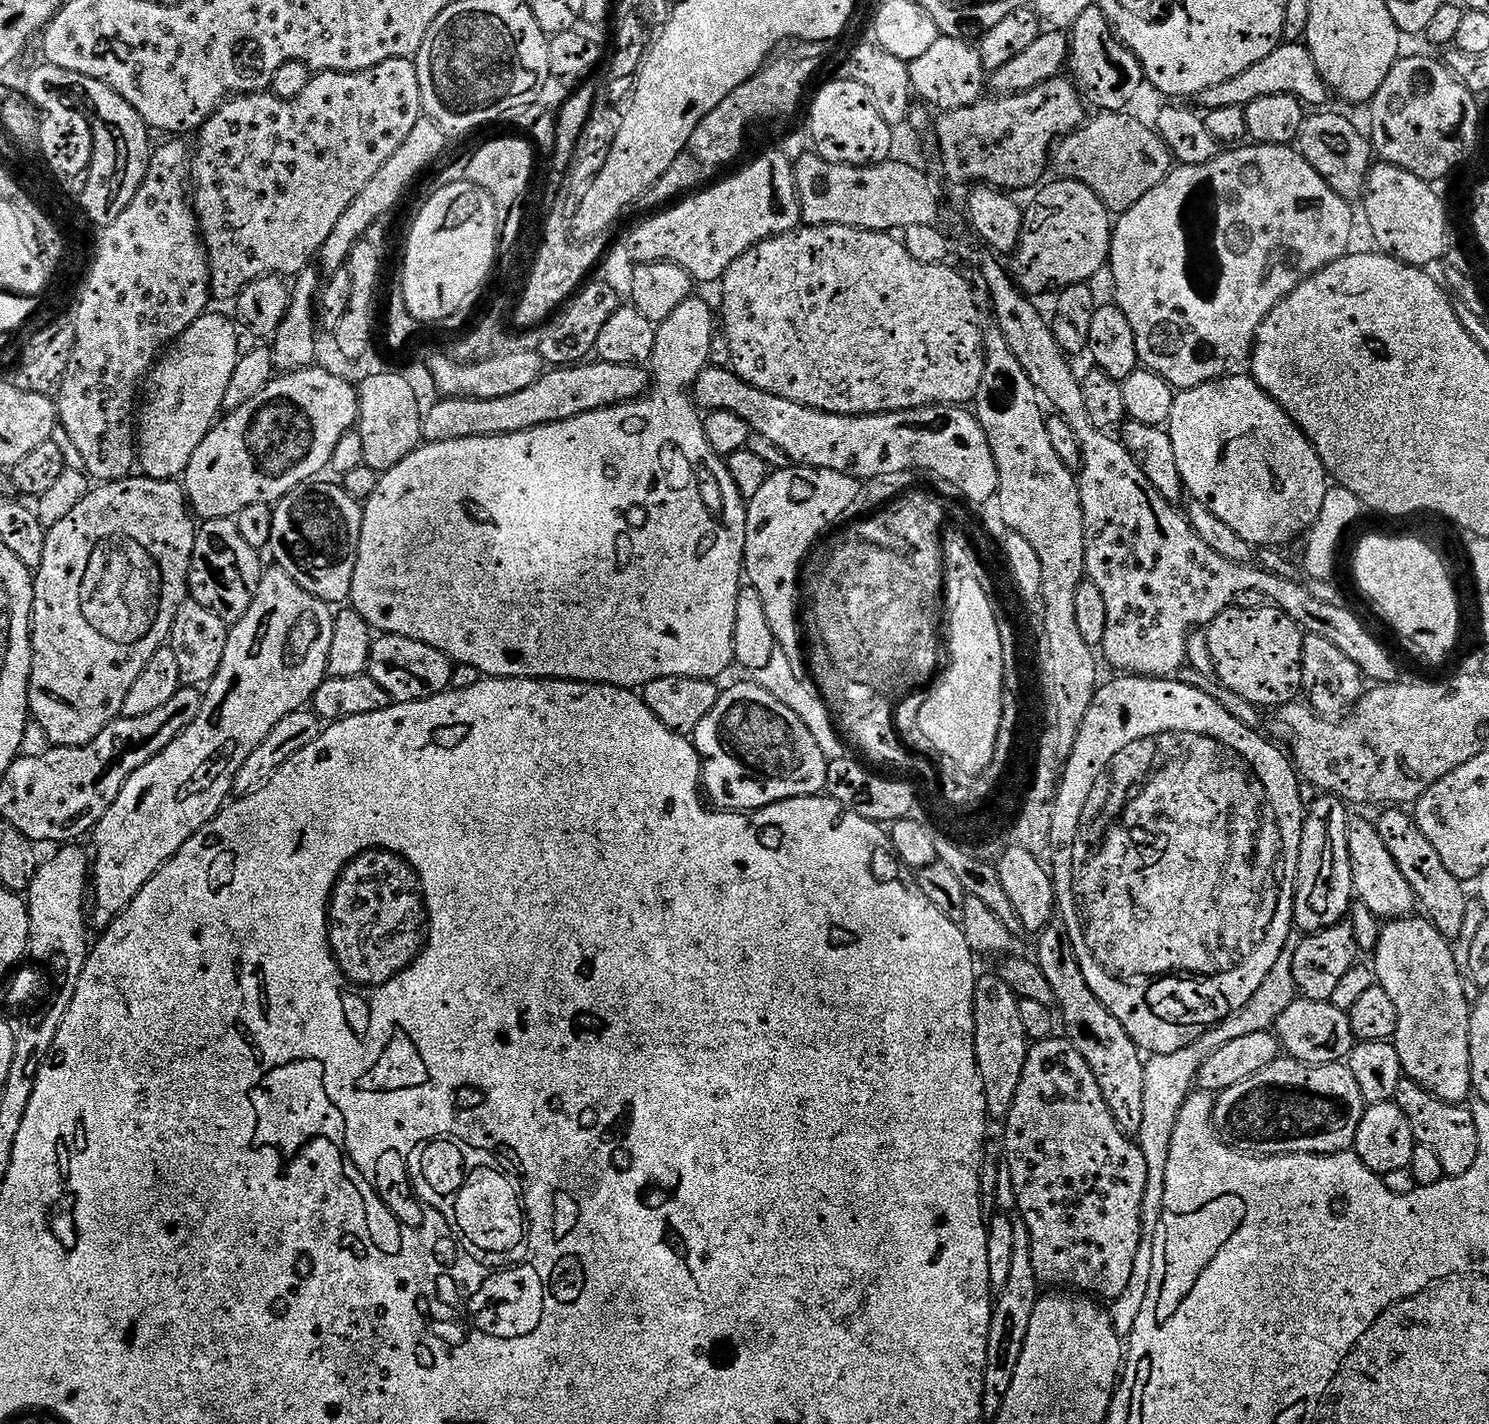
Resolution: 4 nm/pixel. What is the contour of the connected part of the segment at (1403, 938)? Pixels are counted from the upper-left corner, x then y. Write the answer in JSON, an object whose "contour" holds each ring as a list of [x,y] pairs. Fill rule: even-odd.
{"contour":[[[1409,914],[1389,919],[1381,927],[1374,953],[1374,959],[1376,959],[1374,980],[1378,987],[1386,990],[1386,994],[1390,994],[1394,1002],[1394,1010],[1398,1010],[1398,1026],[1394,1043],[1398,1050],[1400,1065],[1404,1067],[1404,1076],[1428,1092],[1433,1092],[1440,1100],[1451,1104],[1464,1104],[1473,1091],[1472,1063],[1470,1062],[1472,1013],[1470,996],[1468,1000],[1467,994],[1464,993],[1465,977],[1462,975],[1461,965],[1460,968],[1456,965],[1456,956],[1448,944],[1451,944],[1449,937],[1443,936],[1432,925],[1431,920],[1423,915]]]}

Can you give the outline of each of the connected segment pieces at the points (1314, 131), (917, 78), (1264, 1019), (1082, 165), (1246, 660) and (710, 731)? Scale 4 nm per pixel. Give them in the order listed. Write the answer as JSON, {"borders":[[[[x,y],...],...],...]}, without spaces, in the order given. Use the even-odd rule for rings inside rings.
{"borders":[[[[1320,110],[1317,116],[1309,115],[1300,127],[1298,151],[1318,170],[1323,178],[1340,197],[1349,202],[1356,202],[1364,195],[1368,186],[1368,171],[1374,163],[1374,149],[1367,135],[1360,133],[1350,121],[1336,112]]],[[[941,35],[939,40],[922,54],[922,58],[911,61],[908,64],[909,80],[912,83],[913,93],[920,96],[925,105],[933,109],[951,110],[954,108],[966,108],[981,99],[980,92],[986,88],[986,73],[984,63],[980,57],[979,47],[967,44],[956,36]]],[[[1296,930],[1288,936],[1283,952],[1274,962],[1274,967],[1268,972],[1262,985],[1242,1010],[1223,1017],[1219,1024],[1207,1029],[1194,1045],[1188,1045],[1170,1055],[1151,1055],[1144,1063],[1142,1126],[1138,1133],[1138,1143],[1146,1158],[1146,1194],[1142,1198],[1142,1242],[1138,1246],[1138,1258],[1134,1258],[1134,1274],[1130,1274],[1130,1286],[1126,1286],[1126,1290],[1122,1290],[1119,1298],[1111,1301],[1110,1304],[1112,1325],[1121,1338],[1131,1336],[1134,1322],[1138,1322],[1138,1314],[1142,1311],[1142,1302],[1146,1302],[1150,1278],[1156,1263],[1158,1237],[1161,1235],[1164,1223],[1166,1162],[1170,1162],[1170,1138],[1174,1138],[1174,1126],[1178,1122],[1178,1114],[1182,1106],[1194,1091],[1196,1080],[1194,1072],[1199,1071],[1201,1066],[1199,1059],[1203,1060],[1209,1052],[1215,1051],[1226,1041],[1244,1034],[1267,1031],[1282,1014],[1282,1010],[1286,1010],[1297,999],[1298,993],[1293,978],[1293,960],[1294,950],[1297,949],[1301,939],[1301,933]],[[1195,1056],[1199,1059],[1193,1060]]],[[[1127,111],[1100,112],[1075,132],[1068,133],[1054,148],[1054,168],[1060,171],[1057,173],[1061,177],[1078,180],[1090,186],[1090,190],[1098,194],[1098,198],[1112,214],[1129,212],[1150,190],[1154,190],[1154,186],[1162,183],[1174,167],[1173,154],[1155,127],[1151,123],[1143,124],[1128,115]]],[[[1229,606],[1222,614],[1213,618],[1207,625],[1206,635],[1212,661],[1216,667],[1215,677],[1234,694],[1242,694],[1250,703],[1266,706],[1283,706],[1293,703],[1301,695],[1302,682],[1302,646],[1305,633],[1299,624],[1295,624],[1286,612],[1275,606],[1268,608],[1236,608]]],[[[753,682],[736,684],[728,689],[725,687],[721,691],[714,710],[698,722],[694,743],[702,761],[703,791],[720,810],[750,813],[790,798],[821,795],[827,786],[829,760],[823,756],[806,723],[770,690]]]]}

